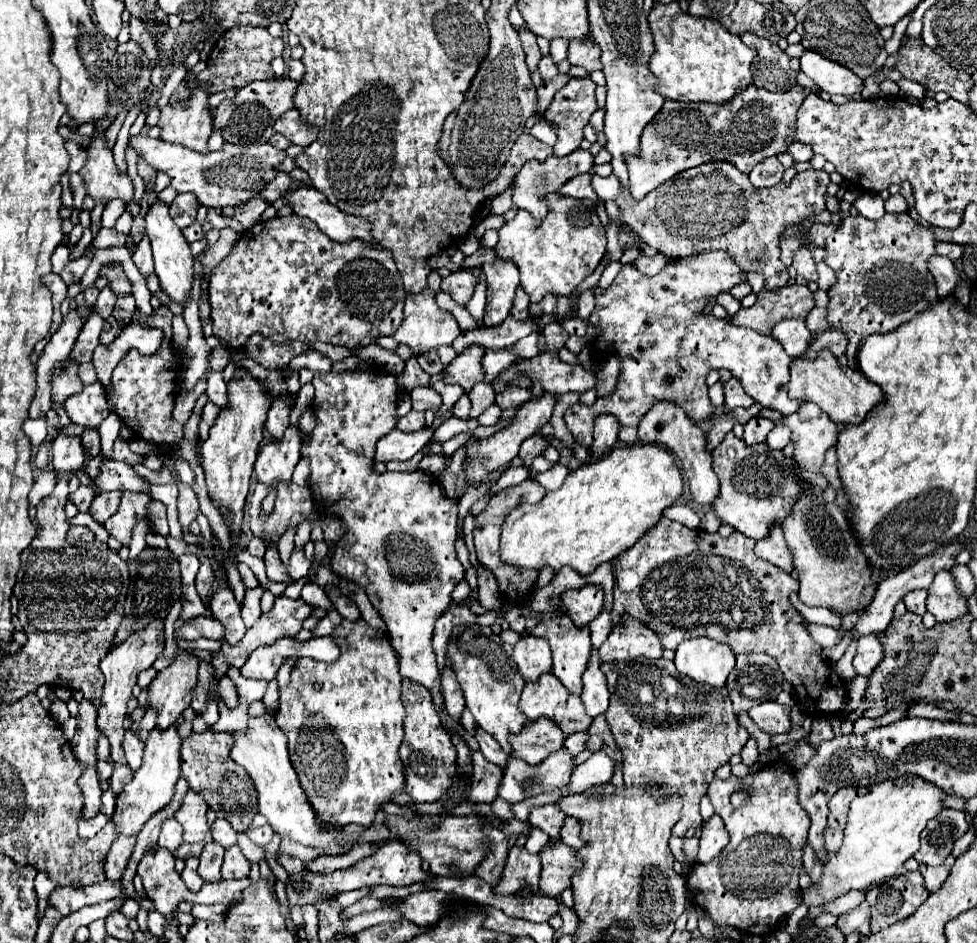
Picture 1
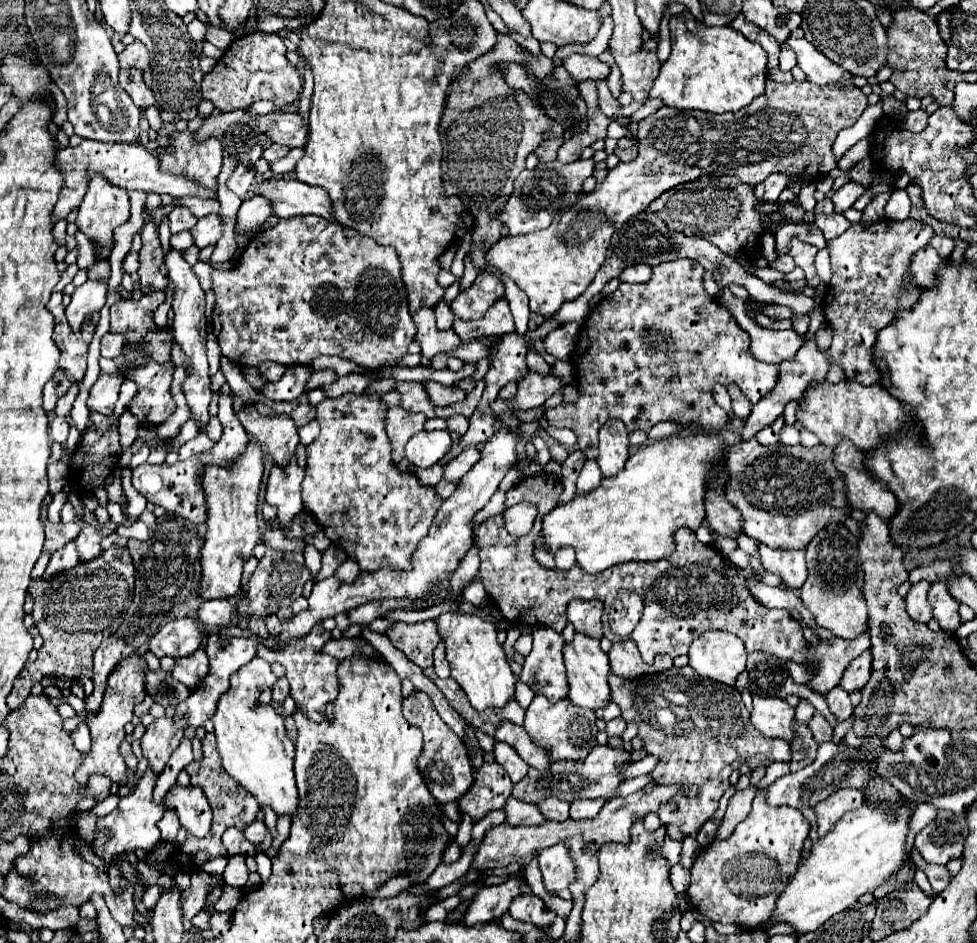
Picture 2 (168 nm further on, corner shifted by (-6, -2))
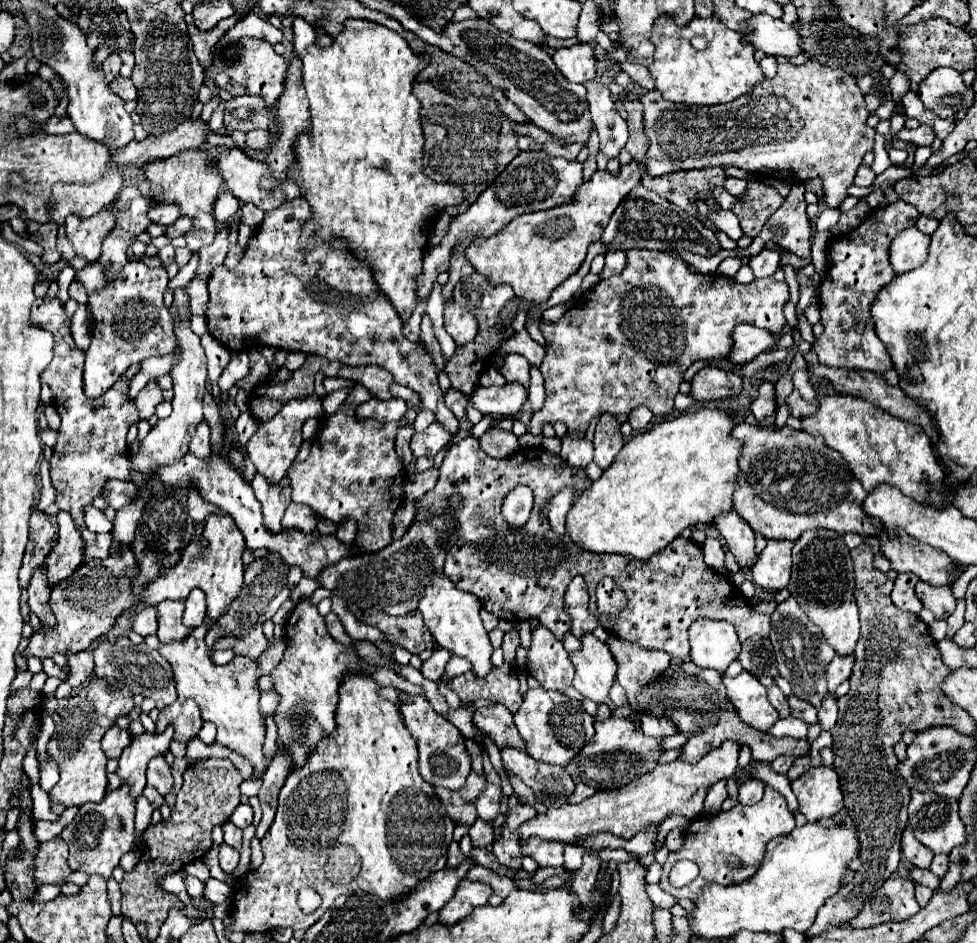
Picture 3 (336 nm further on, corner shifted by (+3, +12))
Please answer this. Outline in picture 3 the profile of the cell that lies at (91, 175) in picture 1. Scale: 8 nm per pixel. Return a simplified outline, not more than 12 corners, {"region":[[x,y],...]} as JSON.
{"region":[[114,208],[86,220],[70,216],[66,236],[88,264],[116,222]]}

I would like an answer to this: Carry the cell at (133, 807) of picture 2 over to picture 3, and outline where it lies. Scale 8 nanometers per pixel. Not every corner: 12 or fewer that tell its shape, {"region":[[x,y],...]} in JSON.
{"region":[[126,788],[78,808],[62,830],[68,866],[110,878],[134,848]]}

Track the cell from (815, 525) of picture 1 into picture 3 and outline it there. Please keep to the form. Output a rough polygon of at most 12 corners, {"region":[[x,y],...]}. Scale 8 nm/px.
{"region":[[804,532],[790,594],[840,656],[860,622],[844,538]]}

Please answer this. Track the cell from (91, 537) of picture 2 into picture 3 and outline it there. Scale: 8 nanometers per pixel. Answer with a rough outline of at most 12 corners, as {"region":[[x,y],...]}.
{"region":[[60,512],[60,542],[42,562],[50,590],[82,560],[82,538]]}

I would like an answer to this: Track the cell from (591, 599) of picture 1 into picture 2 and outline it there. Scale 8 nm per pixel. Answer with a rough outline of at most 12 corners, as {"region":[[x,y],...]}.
{"region":[[571,600],[567,618],[575,630],[603,638],[603,602]]}

